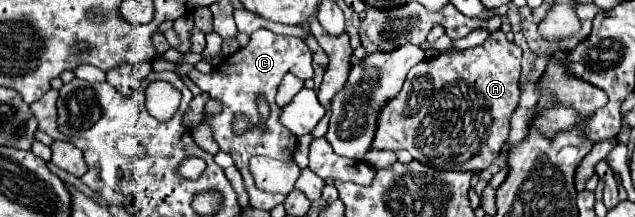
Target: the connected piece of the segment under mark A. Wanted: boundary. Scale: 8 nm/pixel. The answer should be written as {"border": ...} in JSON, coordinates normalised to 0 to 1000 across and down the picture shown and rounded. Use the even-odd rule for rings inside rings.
{"border":[[[786,134],[770,161],[761,207],[729,226],[729,235],[698,235],[688,263],[669,272],[657,290],[638,382],[635,410],[606,475],[600,530],[594,548],[594,604],[587,631],[587,687],[613,687],[628,696],[641,687],[654,742],[669,751],[672,770],[691,788],[761,788],[776,733],[786,714],[798,622],[802,622],[802,548],[814,502],[817,456],[817,355],[820,355],[820,217],[798,189],[795,152]]]}

